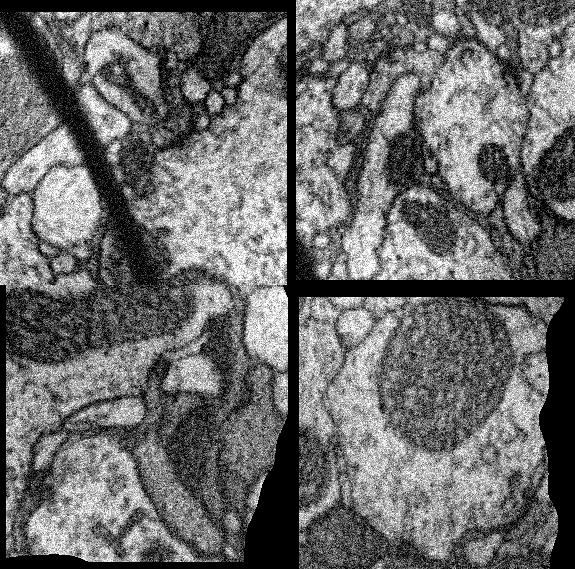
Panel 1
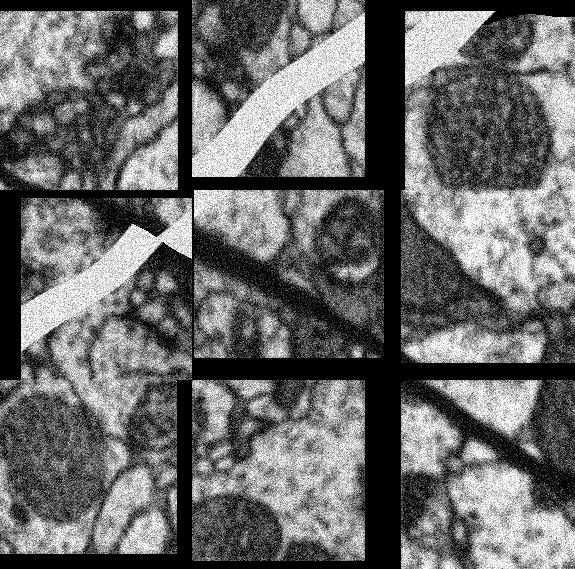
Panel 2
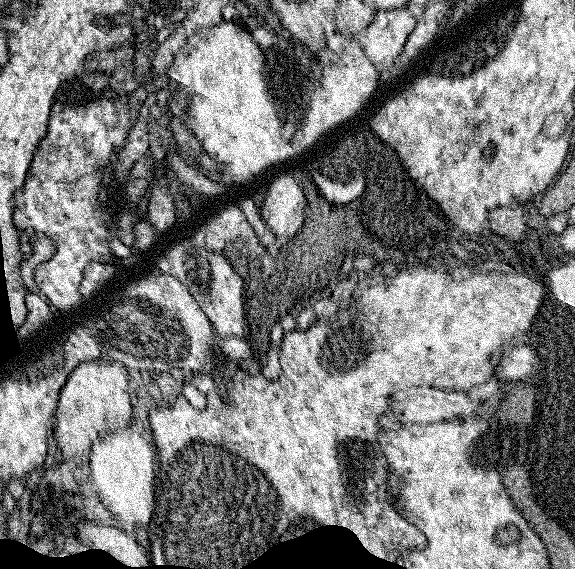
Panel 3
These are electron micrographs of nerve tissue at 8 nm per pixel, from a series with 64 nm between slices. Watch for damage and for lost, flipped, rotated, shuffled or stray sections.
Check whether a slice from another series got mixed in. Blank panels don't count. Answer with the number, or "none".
none

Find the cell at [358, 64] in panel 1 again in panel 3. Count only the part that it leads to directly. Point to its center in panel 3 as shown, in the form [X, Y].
[136, 149]

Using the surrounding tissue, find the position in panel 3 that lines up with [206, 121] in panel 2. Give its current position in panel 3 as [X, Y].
[242, 61]

